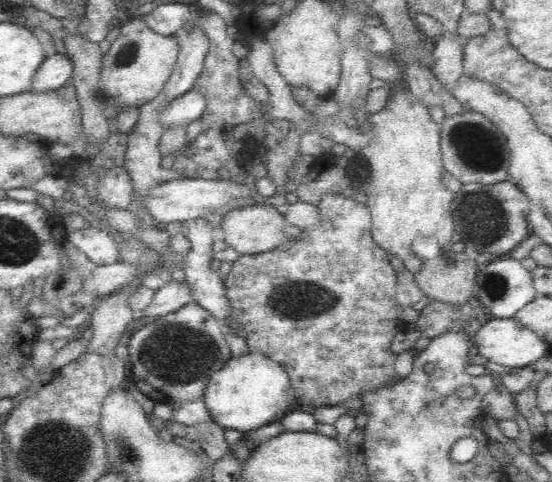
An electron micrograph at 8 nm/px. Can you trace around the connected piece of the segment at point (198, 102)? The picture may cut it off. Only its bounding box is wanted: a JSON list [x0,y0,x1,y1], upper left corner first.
[162,89,206,130]

